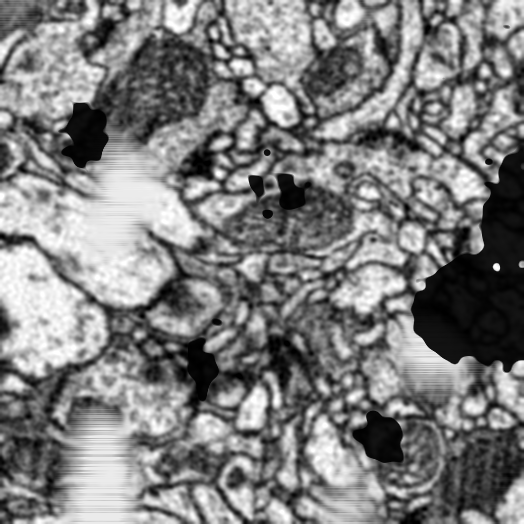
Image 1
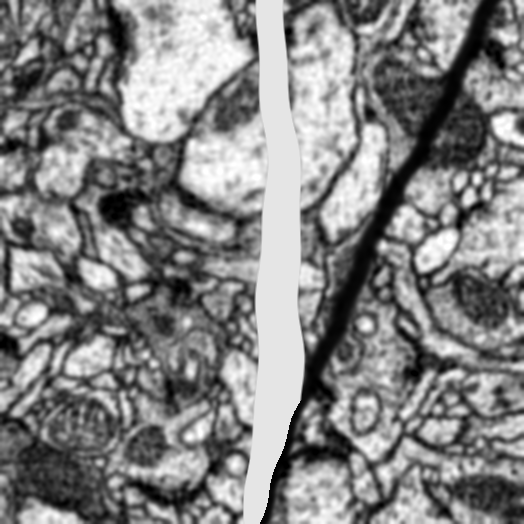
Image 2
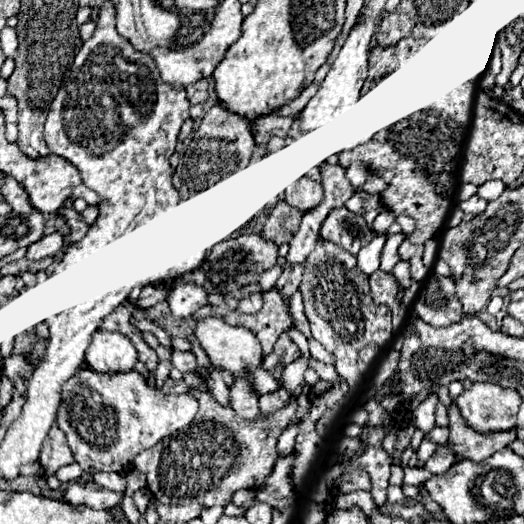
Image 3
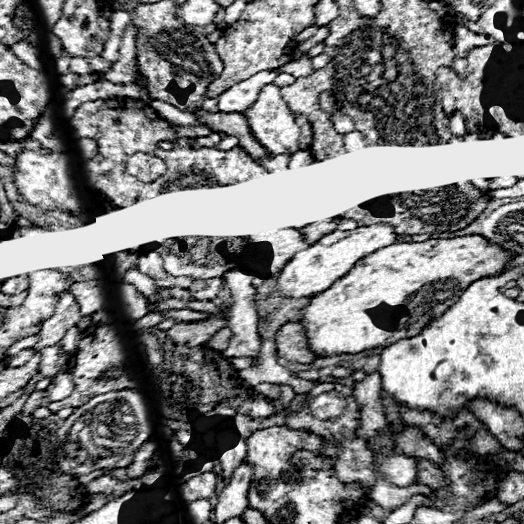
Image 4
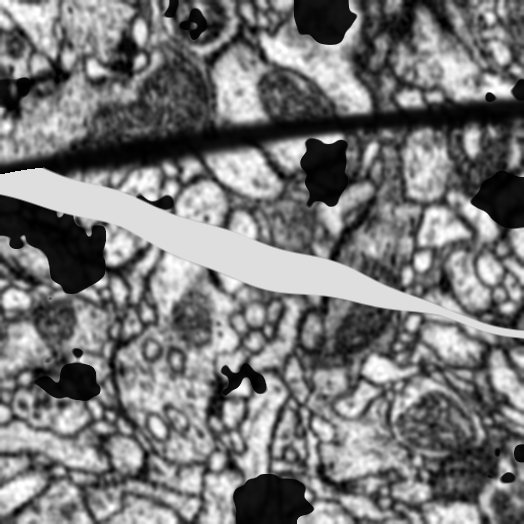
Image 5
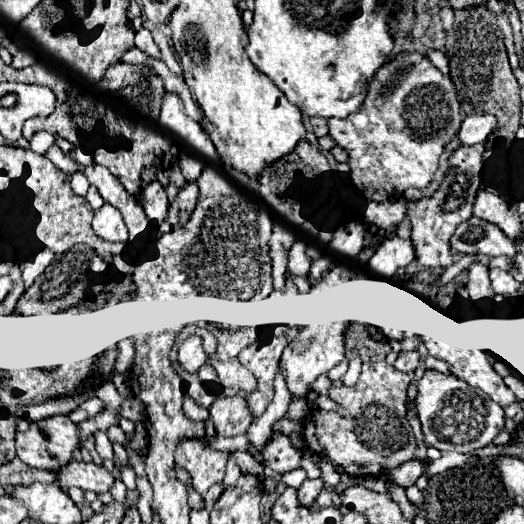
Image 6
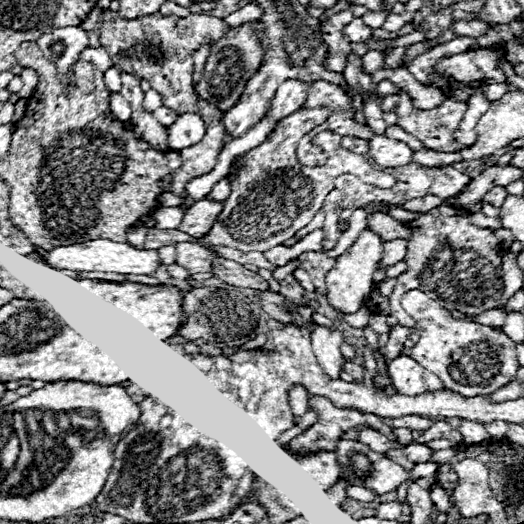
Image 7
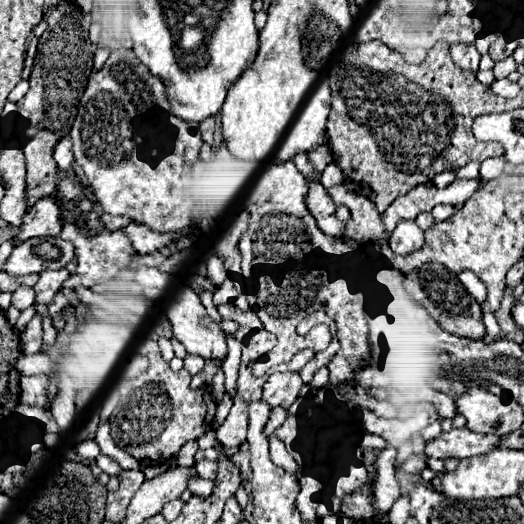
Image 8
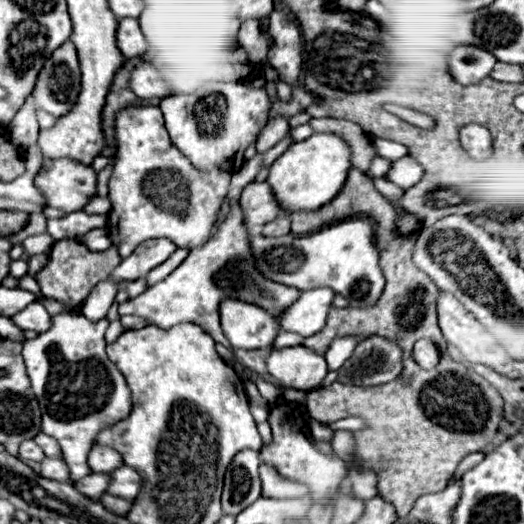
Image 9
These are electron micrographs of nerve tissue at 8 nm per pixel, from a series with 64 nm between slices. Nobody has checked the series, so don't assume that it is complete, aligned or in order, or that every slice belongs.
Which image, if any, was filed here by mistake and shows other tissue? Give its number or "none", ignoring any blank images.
9

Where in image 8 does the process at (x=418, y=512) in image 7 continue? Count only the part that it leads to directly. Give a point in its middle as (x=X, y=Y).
(x=0, y=280)

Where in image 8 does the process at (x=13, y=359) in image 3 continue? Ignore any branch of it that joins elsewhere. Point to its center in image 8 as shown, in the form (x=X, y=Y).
(x=42, y=365)

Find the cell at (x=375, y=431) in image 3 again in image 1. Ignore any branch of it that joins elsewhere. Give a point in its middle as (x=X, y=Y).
(x=504, y=141)

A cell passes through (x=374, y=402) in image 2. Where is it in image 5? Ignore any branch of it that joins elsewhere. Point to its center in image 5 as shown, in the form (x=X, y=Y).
(x=177, y=419)

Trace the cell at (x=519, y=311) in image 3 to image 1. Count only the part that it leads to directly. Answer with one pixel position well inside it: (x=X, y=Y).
(x=349, y=12)

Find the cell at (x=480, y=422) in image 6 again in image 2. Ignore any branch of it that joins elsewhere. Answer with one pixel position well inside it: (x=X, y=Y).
(x=82, y=425)

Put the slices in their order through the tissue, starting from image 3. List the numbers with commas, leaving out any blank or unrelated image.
3, 7, 8, 6, 1, 2, 4, 5

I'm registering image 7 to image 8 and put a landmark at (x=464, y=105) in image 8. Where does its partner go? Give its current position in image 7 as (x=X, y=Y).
(x=50, y=118)

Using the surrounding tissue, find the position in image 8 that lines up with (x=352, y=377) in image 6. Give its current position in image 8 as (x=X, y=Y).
(x=167, y=360)

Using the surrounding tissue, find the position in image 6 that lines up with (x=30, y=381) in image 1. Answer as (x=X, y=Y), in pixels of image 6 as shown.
(x=390, y=49)

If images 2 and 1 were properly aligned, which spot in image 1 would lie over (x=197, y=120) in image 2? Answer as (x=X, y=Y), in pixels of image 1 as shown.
(x=87, y=296)

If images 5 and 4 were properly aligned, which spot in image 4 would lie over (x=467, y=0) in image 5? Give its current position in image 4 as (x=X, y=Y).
(x=519, y=520)

